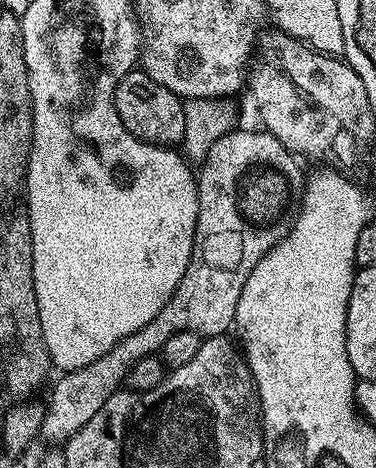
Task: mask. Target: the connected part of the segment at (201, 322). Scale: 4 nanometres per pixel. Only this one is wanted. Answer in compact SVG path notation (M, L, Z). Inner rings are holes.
M234 128L233 132L220 137L215 147L211 147L211 151L207 151L196 174L197 222L191 259L187 263L187 271L183 271L183 279L179 279L171 299L161 308L159 315L151 319L151 323L115 343L115 347L111 347L107 355L99 355L95 363L87 363L87 367L60 374L61 378L54 383L53 390L49 393L49 401L45 405L45 418L41 428L41 437L44 440L53 441L49 443L64 443L74 437L99 412L99 407L103 407L103 403L107 403L107 399L111 399L111 395L115 395L126 384L131 367L135 367L139 359L160 354L163 343L167 343L171 335L179 335L179 331L195 331L202 338L220 337L234 328L235 307L239 307L243 283L247 283L259 259L263 259L263 255L267 255L289 235L291 227L297 222L298 213L301 212L301 199L305 196L307 180L307 173L301 170L302 162L294 153L286 145L279 143L275 135L257 129Z

